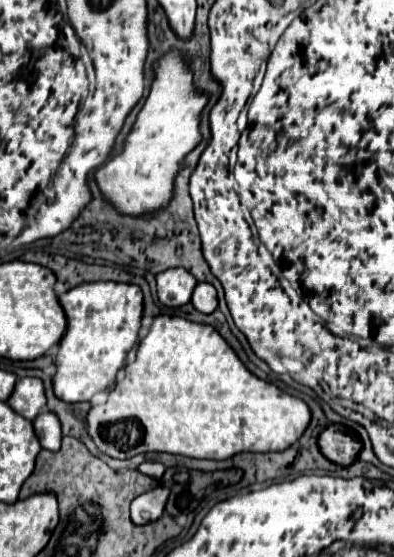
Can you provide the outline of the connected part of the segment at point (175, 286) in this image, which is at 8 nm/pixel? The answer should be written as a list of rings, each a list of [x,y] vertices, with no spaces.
[[[171,269],[157,275],[157,295],[165,307],[181,307],[189,303],[195,289],[195,277],[185,269]]]

